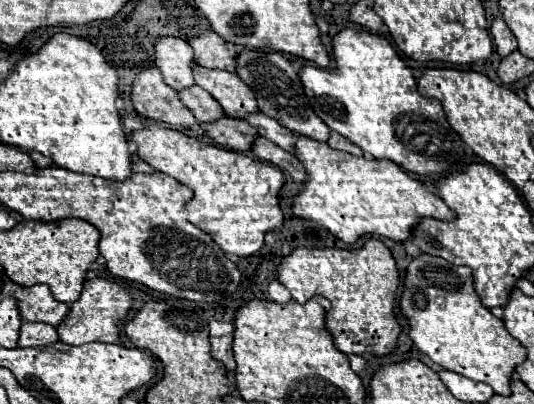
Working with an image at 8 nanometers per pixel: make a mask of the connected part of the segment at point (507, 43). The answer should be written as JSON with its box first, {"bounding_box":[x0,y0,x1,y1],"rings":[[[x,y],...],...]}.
{"bounding_box":[491,18,517,56],"rings":[[[495,18],[491,24],[491,36],[497,48],[499,56],[507,56],[511,52],[517,50],[517,40],[513,36],[513,32],[507,28],[507,24],[503,22],[503,18]]]}

